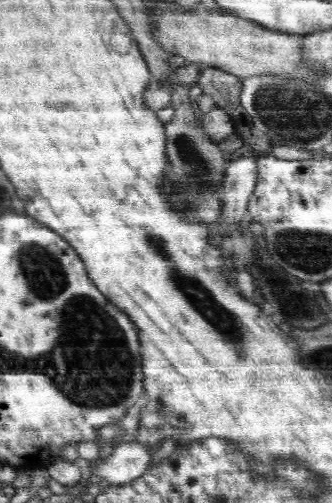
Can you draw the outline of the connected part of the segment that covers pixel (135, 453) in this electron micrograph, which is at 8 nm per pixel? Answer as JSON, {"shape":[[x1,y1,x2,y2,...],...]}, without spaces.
{"shape":[[138,441,116,444,108,459,91,461,93,473,102,476,104,483,125,484,138,479,148,468,152,453]]}

